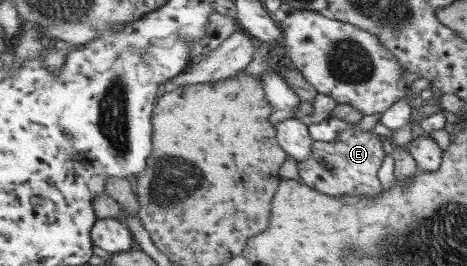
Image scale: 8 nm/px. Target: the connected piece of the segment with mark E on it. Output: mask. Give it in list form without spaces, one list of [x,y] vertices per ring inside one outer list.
[[[354,129],[339,131],[329,143],[315,142],[312,157],[306,162],[299,163],[300,181],[337,198],[344,196],[375,198],[383,192],[382,183],[378,179],[378,171],[386,156],[383,142],[384,139],[372,131],[362,133]]]

